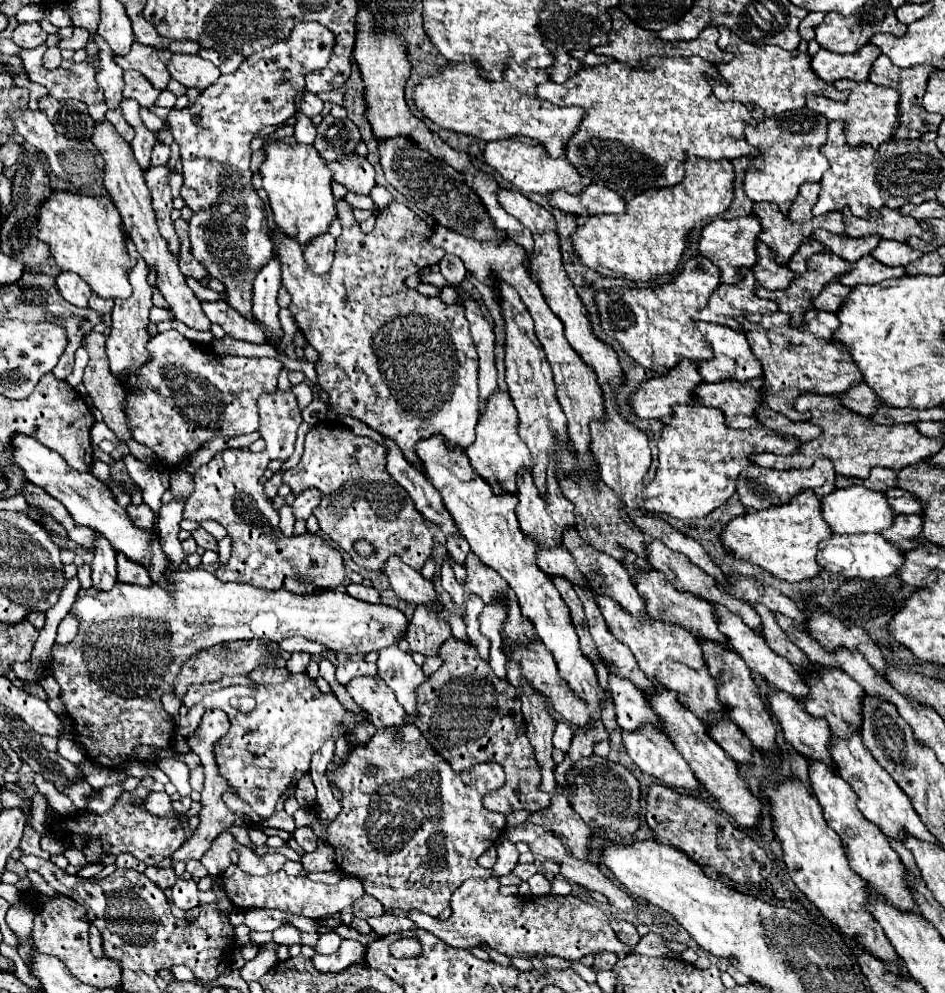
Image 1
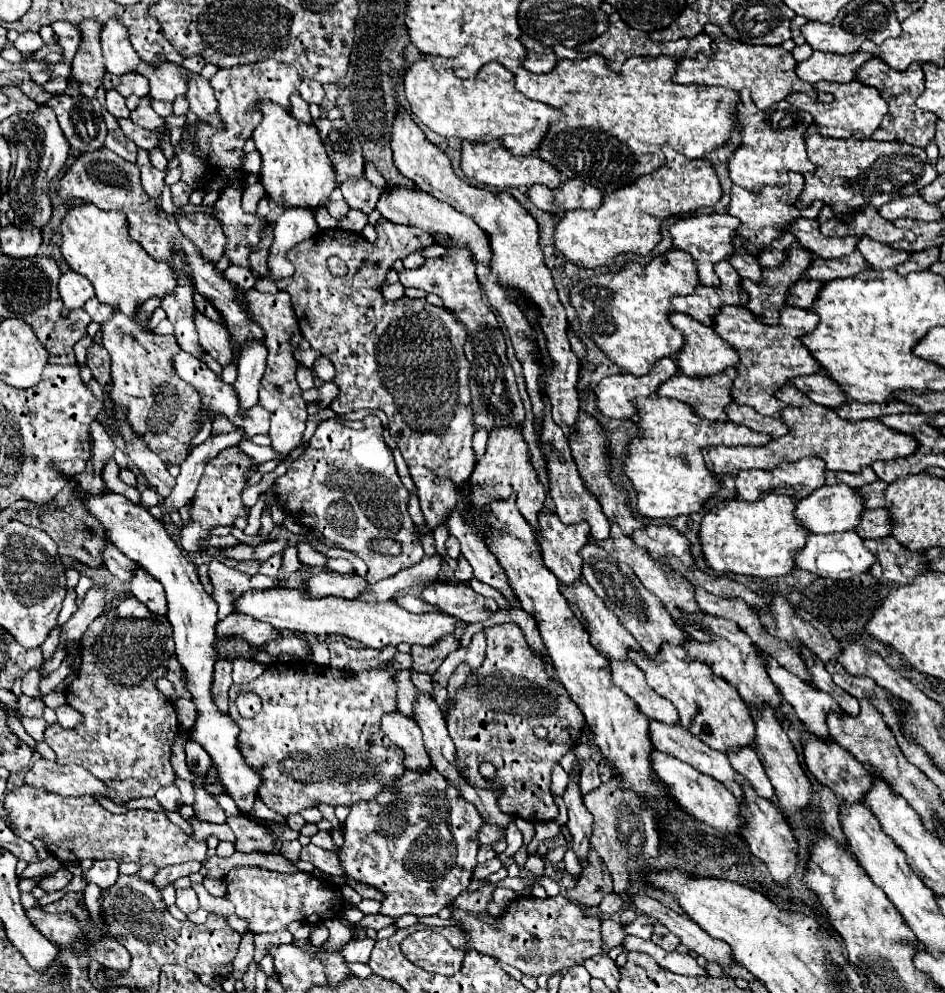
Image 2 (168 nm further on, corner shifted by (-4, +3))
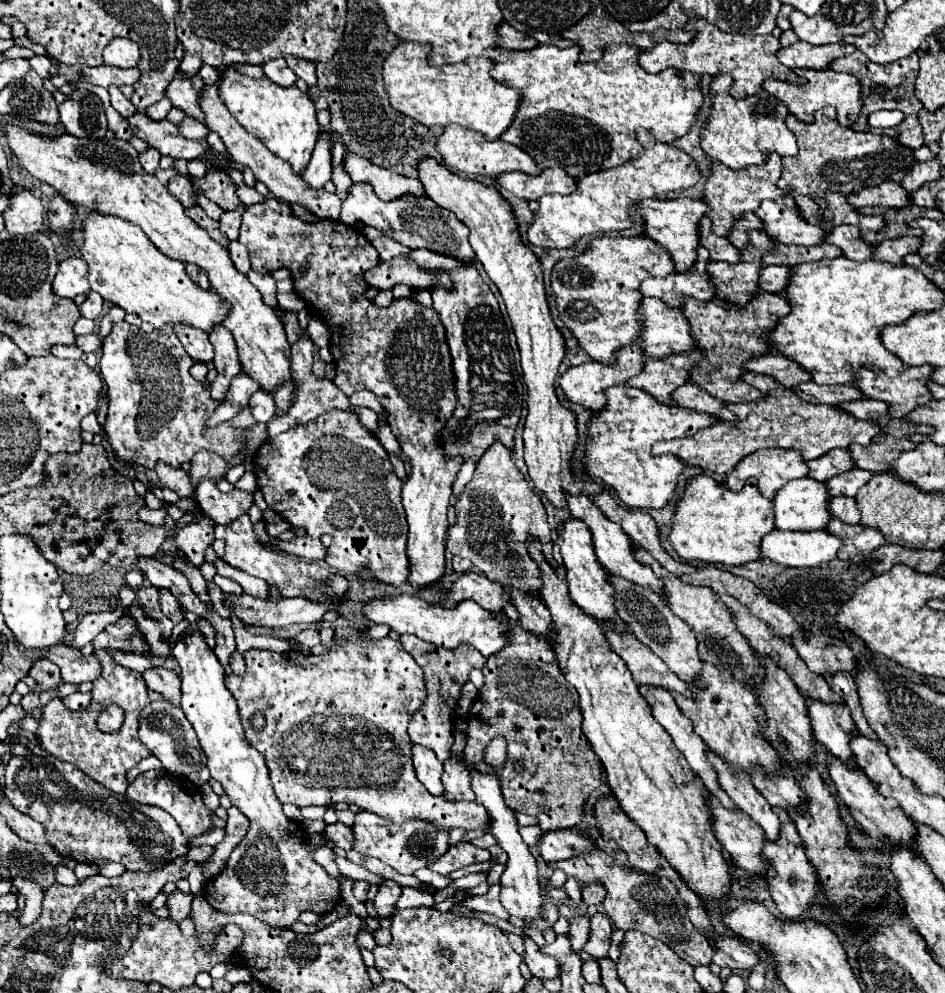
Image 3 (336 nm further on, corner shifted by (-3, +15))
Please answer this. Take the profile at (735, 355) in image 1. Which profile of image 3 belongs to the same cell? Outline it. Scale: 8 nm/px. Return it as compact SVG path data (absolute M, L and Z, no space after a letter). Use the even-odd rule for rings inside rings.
M644 298L640 316L644 316L644 336L638 344L648 356L664 360L672 354L698 350L692 326L680 308L670 308L658 298Z

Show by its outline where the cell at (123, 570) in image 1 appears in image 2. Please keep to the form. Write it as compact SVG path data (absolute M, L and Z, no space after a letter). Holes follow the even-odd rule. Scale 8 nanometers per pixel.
M137 570L131 578L131 592L137 600L141 600L153 614L165 616L165 590L161 588L161 582L149 576L145 570Z

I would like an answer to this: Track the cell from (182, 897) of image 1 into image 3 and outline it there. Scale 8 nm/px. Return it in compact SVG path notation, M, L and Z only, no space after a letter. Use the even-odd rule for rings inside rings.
M174 890L170 896L168 896L168 908L170 908L170 918L174 920L182 920L190 914L192 910L192 900L194 900L194 894L186 894L182 890Z

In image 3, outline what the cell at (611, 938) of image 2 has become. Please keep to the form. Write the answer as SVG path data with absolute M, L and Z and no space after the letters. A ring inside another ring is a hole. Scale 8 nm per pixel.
M602 912L594 914L590 920L590 938L588 944L584 946L584 950L594 956L594 958L602 958L608 956L608 946L610 946L610 934L612 934L612 926L610 926L610 918Z

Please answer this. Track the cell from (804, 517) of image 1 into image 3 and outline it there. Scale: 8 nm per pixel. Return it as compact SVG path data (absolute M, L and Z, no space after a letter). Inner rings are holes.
M694 476L678 500L672 524L670 542L684 560L742 566L752 560L760 560L762 538L776 530L774 500L760 494L756 478L750 478L742 490L732 492L710 476Z

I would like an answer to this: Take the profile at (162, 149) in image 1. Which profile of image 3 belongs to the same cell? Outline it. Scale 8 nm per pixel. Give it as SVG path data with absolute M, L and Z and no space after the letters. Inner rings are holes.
M150 146L150 148L146 148L146 150L140 154L140 164L142 164L142 168L144 168L148 174L154 174L154 170L158 168L160 158L162 158L162 154L160 154L154 146Z

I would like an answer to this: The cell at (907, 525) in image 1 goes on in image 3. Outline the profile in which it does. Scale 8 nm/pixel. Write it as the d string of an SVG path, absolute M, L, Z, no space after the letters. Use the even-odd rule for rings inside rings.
M836 496L832 498L832 504L828 504L828 508L832 508L834 518L844 520L846 524L860 524L860 508L854 498Z

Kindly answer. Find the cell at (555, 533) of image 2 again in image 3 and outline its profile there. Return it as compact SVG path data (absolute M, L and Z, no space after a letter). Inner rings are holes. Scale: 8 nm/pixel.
M568 520L558 526L556 530L558 540L556 544L560 546L562 558L564 558L564 568L566 568L566 580L568 580L568 590L570 598L590 616L596 620L612 620L618 630L624 630L626 624L616 616L614 608L614 590L606 582L606 572L600 568L600 562L596 560L594 546L592 546L592 534L586 528L586 524L580 524L580 520Z

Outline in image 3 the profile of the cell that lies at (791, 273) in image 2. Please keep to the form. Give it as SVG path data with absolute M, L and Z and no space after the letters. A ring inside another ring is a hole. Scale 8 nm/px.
M762 230L752 232L752 248L744 248L744 260L740 264L710 262L708 274L712 274L718 284L718 298L730 304L746 306L758 292L760 270L764 268L762 258L774 250L776 242Z

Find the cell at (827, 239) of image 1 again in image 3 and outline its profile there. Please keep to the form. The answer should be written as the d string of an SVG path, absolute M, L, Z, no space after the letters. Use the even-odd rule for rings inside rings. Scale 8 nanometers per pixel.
M780 196L776 200L764 200L754 212L764 220L764 232L782 244L818 246L826 242L828 232L808 224L800 214L794 198Z

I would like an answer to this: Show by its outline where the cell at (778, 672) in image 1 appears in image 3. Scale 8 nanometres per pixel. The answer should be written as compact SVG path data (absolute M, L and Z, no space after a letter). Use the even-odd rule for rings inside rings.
M806 698L808 706L808 718L812 724L812 732L816 740L834 756L842 758L850 768L856 766L856 760L850 750L850 740L856 734L856 728L852 724L852 716L848 712L846 704L840 702L820 702L814 698Z

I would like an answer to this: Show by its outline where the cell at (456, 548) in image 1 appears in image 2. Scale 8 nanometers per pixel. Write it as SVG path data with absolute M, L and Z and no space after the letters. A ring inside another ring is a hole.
M459 556L457 558L457 570L455 570L455 578L459 580L459 582L469 582L471 578L473 578L473 568L469 566L469 562L463 558L463 556Z

